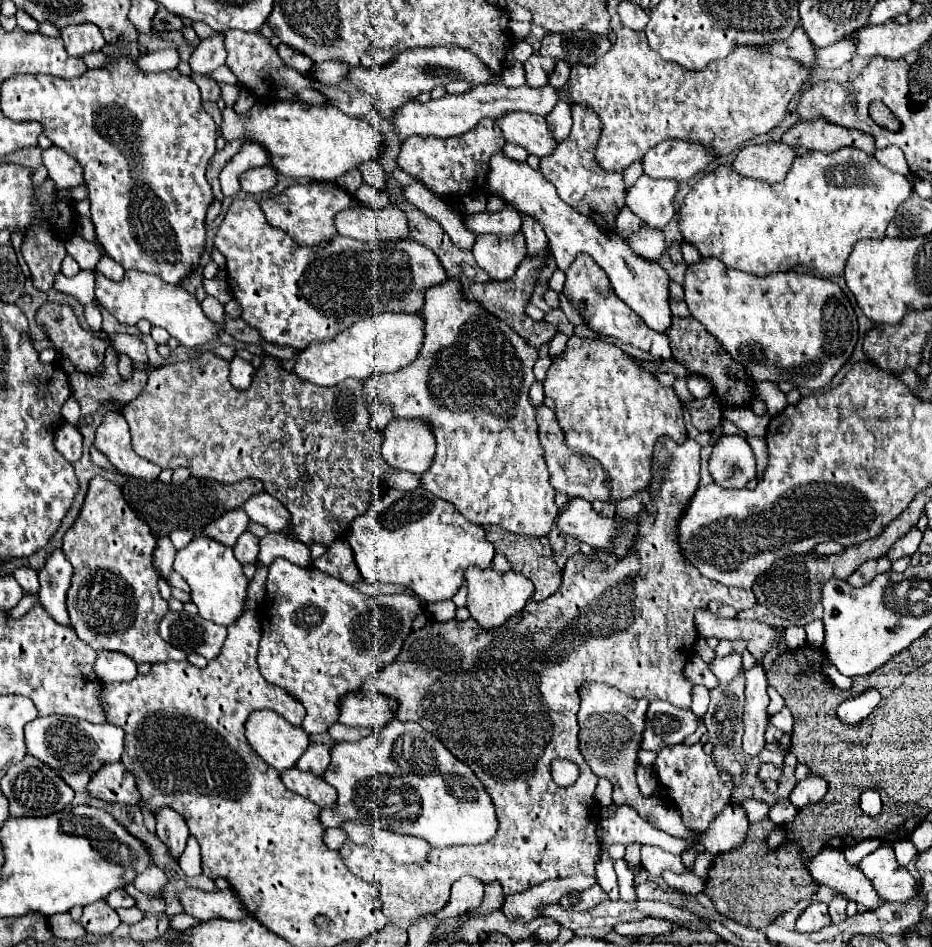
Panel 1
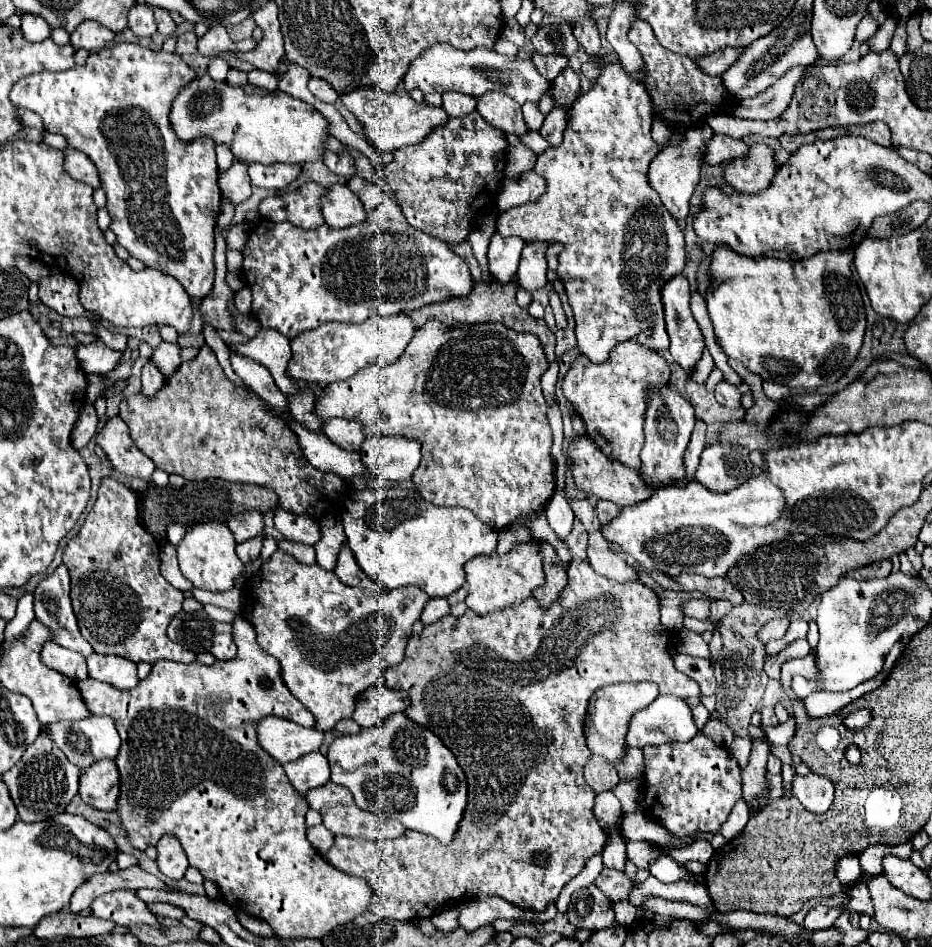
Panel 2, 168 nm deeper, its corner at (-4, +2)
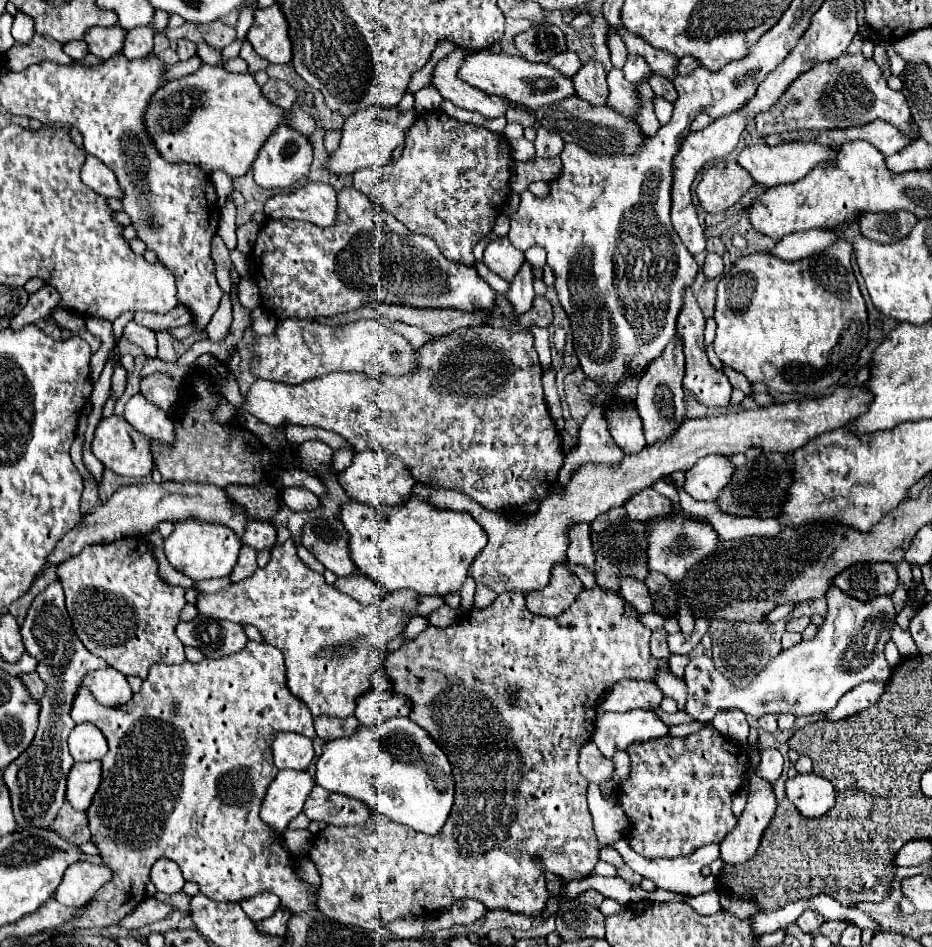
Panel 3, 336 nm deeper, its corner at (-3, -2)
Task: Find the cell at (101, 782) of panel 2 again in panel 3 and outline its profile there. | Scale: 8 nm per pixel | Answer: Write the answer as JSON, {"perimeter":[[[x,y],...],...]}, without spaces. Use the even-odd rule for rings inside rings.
{"perimeter":[[[90,761],[90,763],[76,763],[68,775],[68,787],[66,787],[66,799],[72,803],[74,809],[88,811],[92,805],[92,797],[96,795],[102,781],[102,763]]]}

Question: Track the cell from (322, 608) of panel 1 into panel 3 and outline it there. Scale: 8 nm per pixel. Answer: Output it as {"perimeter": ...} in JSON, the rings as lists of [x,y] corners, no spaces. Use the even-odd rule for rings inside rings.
{"perimeter":[[[288,539],[284,545],[272,549],[272,557],[264,569],[256,569],[256,573],[240,583],[232,583],[228,589],[218,593],[200,593],[198,595],[198,611],[202,615],[214,619],[228,619],[232,623],[250,623],[260,633],[262,639],[276,649],[282,651],[286,663],[286,683],[292,695],[296,695],[314,717],[350,717],[356,709],[356,699],[372,689],[372,675],[380,669],[388,655],[388,643],[398,637],[410,617],[424,615],[428,617],[432,611],[444,605],[442,597],[428,597],[420,593],[412,593],[412,589],[386,593],[382,601],[376,605],[364,605],[346,593],[340,593],[334,585],[328,585],[324,577],[312,569],[308,569],[300,557],[296,555],[296,545]]]}

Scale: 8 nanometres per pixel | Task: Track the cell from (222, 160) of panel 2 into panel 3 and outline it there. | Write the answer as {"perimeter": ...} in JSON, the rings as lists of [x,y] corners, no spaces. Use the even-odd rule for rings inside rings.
{"perimeter":[[[218,169],[218,171],[214,171],[214,173],[210,175],[210,179],[212,179],[214,189],[216,189],[216,193],[218,193],[218,203],[220,203],[220,207],[222,207],[226,195],[228,195],[228,191],[232,191],[232,177],[230,177],[228,173],[224,173],[224,171]]]}

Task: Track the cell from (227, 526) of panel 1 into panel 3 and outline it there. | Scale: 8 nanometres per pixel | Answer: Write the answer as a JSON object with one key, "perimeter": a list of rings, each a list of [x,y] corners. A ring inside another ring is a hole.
{"perimeter":[[[246,521],[246,529],[240,537],[242,545],[250,545],[256,551],[272,549],[276,541],[276,529],[264,521]]]}

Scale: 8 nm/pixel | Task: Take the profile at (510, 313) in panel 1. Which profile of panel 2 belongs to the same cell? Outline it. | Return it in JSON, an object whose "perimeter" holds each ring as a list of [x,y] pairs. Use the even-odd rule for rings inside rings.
{"perimeter":[[[479,281],[471,295],[469,297],[455,297],[455,299],[447,299],[443,303],[433,303],[433,305],[427,305],[427,307],[421,307],[421,309],[415,309],[415,311],[409,311],[407,315],[413,319],[413,325],[415,329],[423,327],[429,319],[437,319],[449,327],[453,327],[455,323],[459,325],[471,325],[471,323],[489,323],[489,321],[497,321],[497,323],[503,323],[505,327],[509,329],[515,329],[517,333],[533,333],[539,337],[543,349],[545,349],[545,357],[547,361],[555,361],[555,335],[549,331],[549,327],[545,325],[545,321],[537,321],[533,319],[527,309],[521,309],[515,301],[515,291],[517,291],[517,285],[515,283],[507,283],[507,285],[501,285],[499,281],[493,281],[491,285],[485,285],[483,281]]]}

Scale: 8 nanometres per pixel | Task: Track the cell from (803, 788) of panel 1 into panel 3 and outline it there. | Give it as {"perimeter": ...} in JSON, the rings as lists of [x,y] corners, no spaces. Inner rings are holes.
{"perimeter":[[[814,773],[796,775],[794,779],[786,781],[786,797],[804,817],[818,819],[832,809],[834,787],[828,779]]]}

